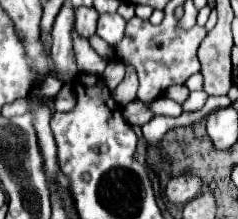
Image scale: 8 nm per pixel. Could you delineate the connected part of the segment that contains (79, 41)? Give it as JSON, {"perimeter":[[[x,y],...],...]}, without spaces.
{"perimeter":[[[73,29],[73,51],[75,51],[75,59],[77,59],[77,67],[81,73],[93,73],[93,75],[101,75],[107,61],[101,59],[89,45],[89,41],[85,37],[81,37],[75,29]]]}

